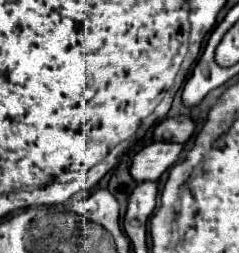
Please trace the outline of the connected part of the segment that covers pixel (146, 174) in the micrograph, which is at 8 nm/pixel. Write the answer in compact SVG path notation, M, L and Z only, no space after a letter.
M151 143L147 147L143 147L131 167L129 173L137 183L143 181L157 181L177 159L181 153L183 145L177 143Z

